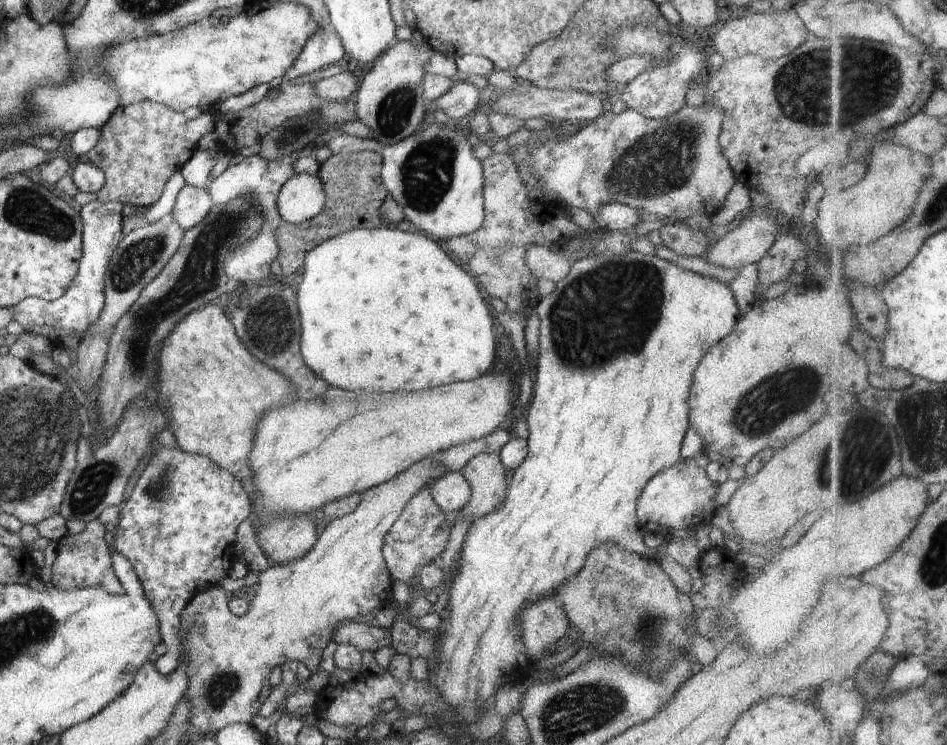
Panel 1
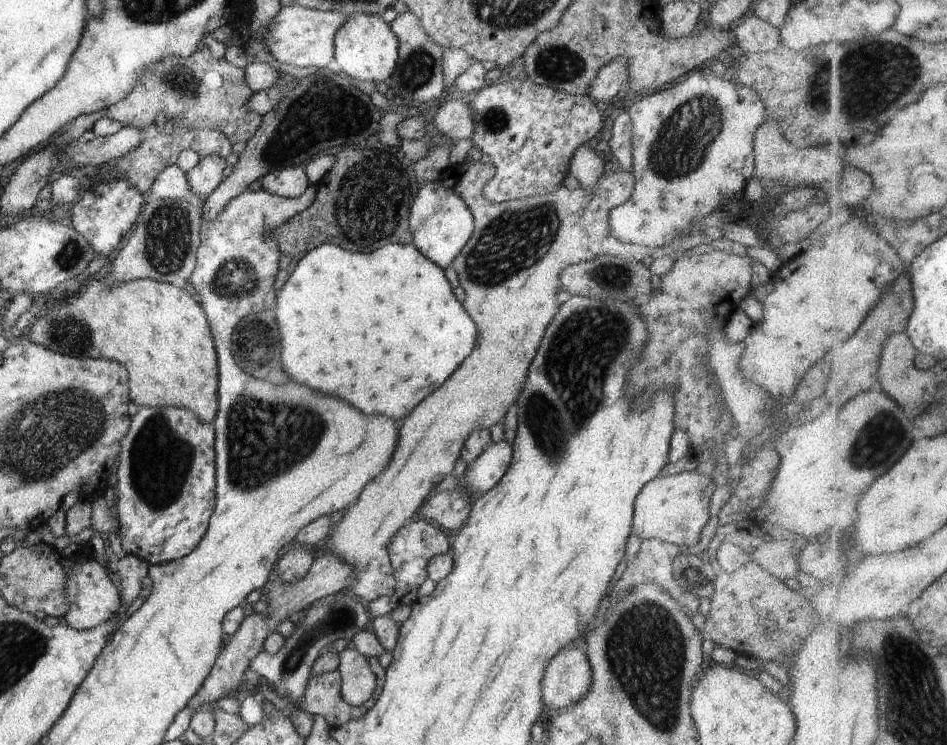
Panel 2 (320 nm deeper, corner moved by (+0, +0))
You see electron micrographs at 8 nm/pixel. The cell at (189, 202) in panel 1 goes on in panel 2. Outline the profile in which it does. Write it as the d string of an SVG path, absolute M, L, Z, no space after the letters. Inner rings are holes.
M208 156L201 158L190 172L186 173L188 186L196 198L206 200L222 183L224 169L227 167L226 160L220 156Z

